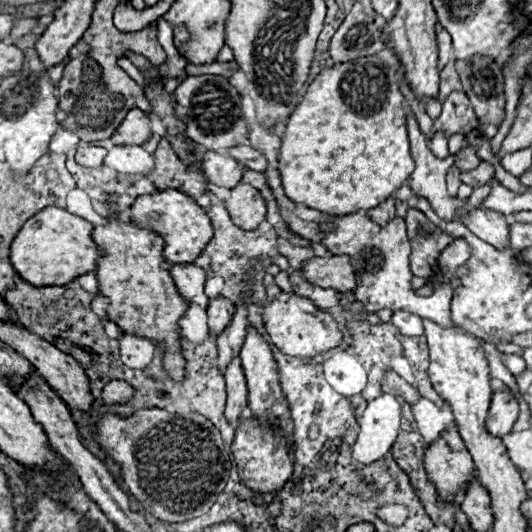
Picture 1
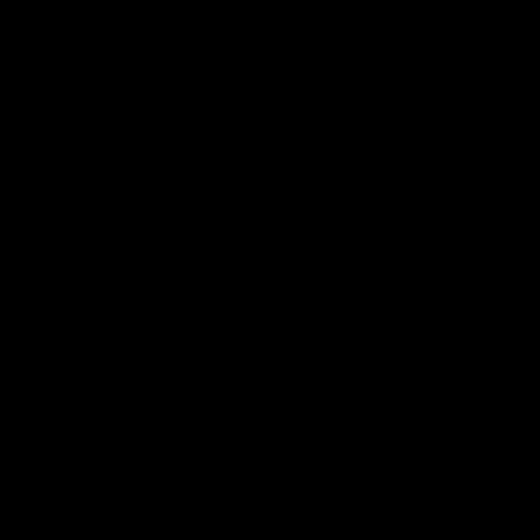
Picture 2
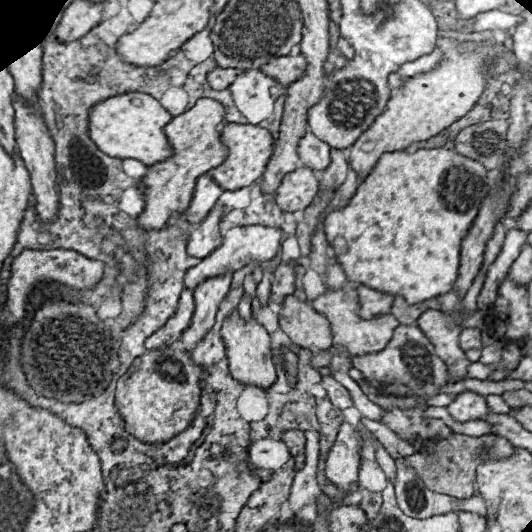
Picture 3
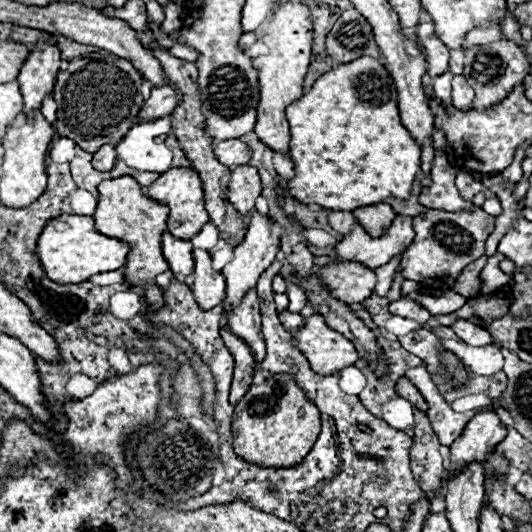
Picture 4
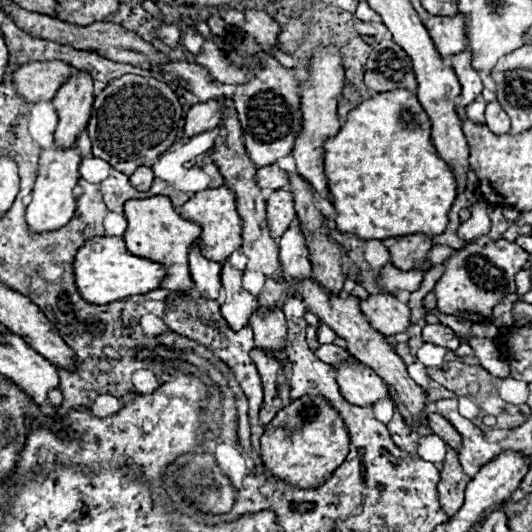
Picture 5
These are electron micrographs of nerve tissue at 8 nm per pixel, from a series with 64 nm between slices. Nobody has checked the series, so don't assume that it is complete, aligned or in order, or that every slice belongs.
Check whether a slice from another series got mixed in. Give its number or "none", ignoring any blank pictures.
none

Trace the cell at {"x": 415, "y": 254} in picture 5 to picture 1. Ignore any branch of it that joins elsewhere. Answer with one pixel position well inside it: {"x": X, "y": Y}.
{"x": 384, "y": 212}

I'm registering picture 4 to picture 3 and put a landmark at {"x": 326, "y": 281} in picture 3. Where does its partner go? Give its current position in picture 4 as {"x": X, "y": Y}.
{"x": 327, "y": 230}

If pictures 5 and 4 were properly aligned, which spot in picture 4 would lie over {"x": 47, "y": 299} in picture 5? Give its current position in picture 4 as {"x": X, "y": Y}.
{"x": 18, "y": 279}

